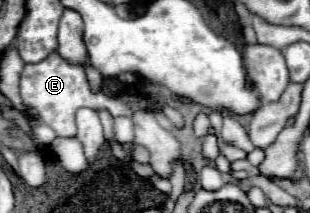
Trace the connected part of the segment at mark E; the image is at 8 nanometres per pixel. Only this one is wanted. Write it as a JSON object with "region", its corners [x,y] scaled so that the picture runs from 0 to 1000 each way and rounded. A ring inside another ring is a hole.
{"region":[[[177,239],[126,296],[81,305],[74,352],[68,352],[68,465],[74,465],[74,493],[94,512],[113,512],[126,568],[158,587],[190,643],[242,643],[248,634],[242,531],[261,502],[345,512],[365,549],[377,549],[377,540],[423,549],[429,540],[423,484],[403,455],[377,465],[377,455],[345,455],[339,437],[300,437],[281,390],[281,362],[274,362],[274,315],[216,296]]]}

